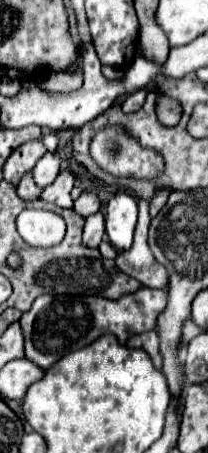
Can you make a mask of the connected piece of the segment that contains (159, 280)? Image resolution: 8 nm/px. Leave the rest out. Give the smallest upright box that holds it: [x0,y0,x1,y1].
[115,200,167,288]

